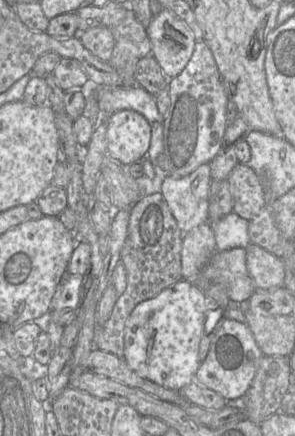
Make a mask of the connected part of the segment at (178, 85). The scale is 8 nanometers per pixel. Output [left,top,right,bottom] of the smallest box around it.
[156,40,228,177]

